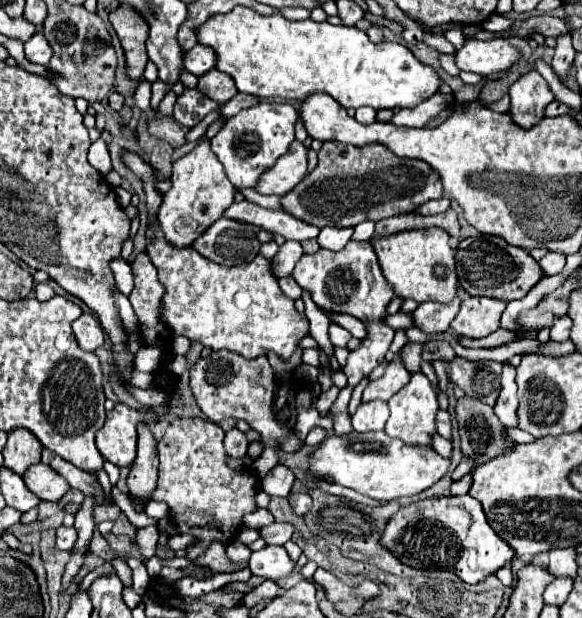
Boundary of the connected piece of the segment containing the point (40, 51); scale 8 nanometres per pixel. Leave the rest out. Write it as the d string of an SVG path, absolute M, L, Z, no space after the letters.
M38 33L34 35L30 41L24 43L24 51L26 51L26 59L32 61L32 63L42 63L42 65L48 65L54 51L48 43L48 39L44 37L44 33Z

